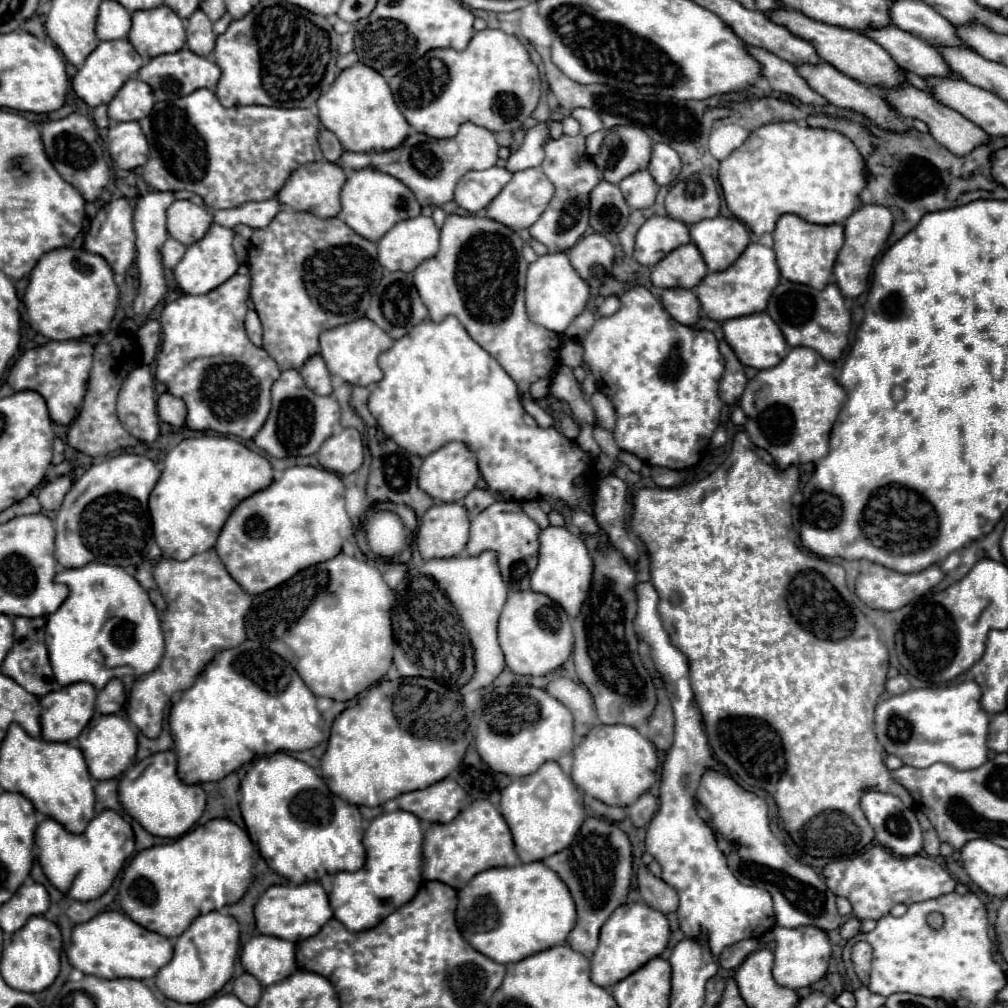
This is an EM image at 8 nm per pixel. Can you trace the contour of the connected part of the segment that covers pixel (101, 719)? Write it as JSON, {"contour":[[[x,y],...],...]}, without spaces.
{"contour":[[[94,715],[90,723],[84,727],[82,735],[78,737],[78,747],[84,753],[88,771],[94,779],[116,779],[120,777],[136,757],[136,733],[130,729],[128,721],[120,715]]]}

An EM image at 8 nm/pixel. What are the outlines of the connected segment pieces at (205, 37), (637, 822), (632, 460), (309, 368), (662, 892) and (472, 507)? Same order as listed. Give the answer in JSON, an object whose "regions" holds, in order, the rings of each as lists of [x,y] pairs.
{"regions":[[[[194,11],[194,15],[188,19],[186,23],[186,47],[200,55],[206,57],[208,53],[214,51],[214,43],[216,43],[216,35],[212,31],[212,21],[206,19],[204,11]]],[[[644,793],[632,807],[628,807],[628,815],[634,823],[634,827],[646,827],[650,823],[650,819],[654,817],[658,809],[658,799],[650,793]]],[[[621,451],[618,456],[618,459],[624,462],[631,471],[636,473],[638,473],[643,466],[643,462],[640,459],[626,451]]],[[[320,355],[310,357],[304,367],[300,369],[300,375],[316,395],[330,395],[332,393],[332,383],[330,383],[330,373],[324,365],[324,359]]],[[[646,867],[638,871],[638,889],[646,905],[650,905],[656,911],[662,913],[676,913],[678,909],[678,895],[676,891],[664,883],[662,879],[656,879]]],[[[474,489],[470,491],[470,495],[466,495],[466,499],[462,501],[462,505],[468,509],[468,513],[474,517],[480,511],[484,511],[486,507],[490,507],[496,501],[496,497],[484,489]]]]}

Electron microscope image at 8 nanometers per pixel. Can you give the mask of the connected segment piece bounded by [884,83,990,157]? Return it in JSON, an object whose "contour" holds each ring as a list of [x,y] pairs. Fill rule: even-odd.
{"contour":[[[900,85],[898,89],[892,89],[892,91],[884,91],[886,99],[890,101],[890,105],[906,119],[922,119],[928,127],[930,127],[930,135],[934,137],[936,143],[940,143],[942,147],[946,147],[948,151],[952,151],[954,155],[970,155],[976,147],[984,145],[990,141],[990,135],[986,135],[986,131],[982,131],[978,125],[970,123],[966,117],[958,115],[958,111],[938,103],[934,97],[926,95],[924,91],[912,87],[912,85]]]}

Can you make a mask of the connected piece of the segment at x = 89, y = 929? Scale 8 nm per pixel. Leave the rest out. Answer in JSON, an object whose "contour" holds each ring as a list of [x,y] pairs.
{"contour":[[[102,911],[90,921],[80,923],[72,929],[72,939],[66,955],[70,965],[86,975],[96,975],[104,979],[148,979],[154,977],[158,969],[172,959],[172,945],[166,937],[146,931],[142,925],[134,923],[126,913]]]}

